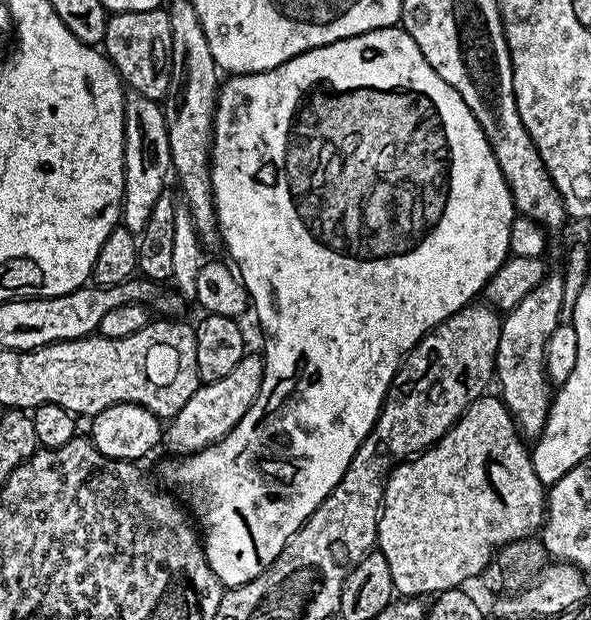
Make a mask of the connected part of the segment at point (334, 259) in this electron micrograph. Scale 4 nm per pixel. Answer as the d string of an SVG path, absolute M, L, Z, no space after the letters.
M399 26L379 28L375 32L366 32L348 40L338 40L332 44L326 44L320 48L302 52L299 56L289 58L285 63L273 70L244 72L224 79L219 89L219 96L215 100L215 126L211 130L211 194L215 199L215 221L219 224L219 239L222 247L224 249L227 247L228 254L235 259L236 265L234 264L234 267L237 269L239 279L247 287L250 307L253 309L253 312L255 308L255 316L259 319L260 326L268 332L267 341L264 342L263 349L261 349L263 381L253 406L249 406L245 418L241 418L241 422L237 422L237 426L233 426L233 430L229 430L229 434L224 440L210 444L209 447L203 448L199 452L183 454L178 458L171 458L175 460L165 461L159 468L160 477L158 476L158 479L184 505L189 506L190 515L194 517L198 527L201 529L203 553L207 555L209 566L213 570L213 574L217 574L219 583L227 588L236 588L253 578L257 578L257 574L264 572L279 557L281 550L287 545L292 534L310 518L313 510L317 510L317 506L321 506L321 502L325 502L325 498L333 490L333 486L337 486L337 482L341 482L341 474L345 474L353 454L357 454L361 442L374 426L375 419L379 417L383 399L393 382L395 371L399 369L399 364L403 361L403 357L413 350L413 346L417 346L417 342L422 336L426 336L438 324L445 322L445 318L457 314L457 310L467 307L468 304L478 297L475 296L478 292L480 295L486 289L487 284L493 278L493 274L497 274L497 270L505 263L510 253L509 226L515 221L517 213L515 203L511 200L511 192L507 189L507 179L503 177L501 166L497 166L497 158L493 154L493 150L489 146L489 142L485 138L477 118L473 118L473 114L469 110L469 106L465 106L461 94L457 90L453 90L453 86L449 86L449 82L445 82L445 78L441 78L441 74L437 74L437 70L433 70L433 66L429 66L425 54L421 54L417 42L413 42L410 34L403 31L402 27Z

